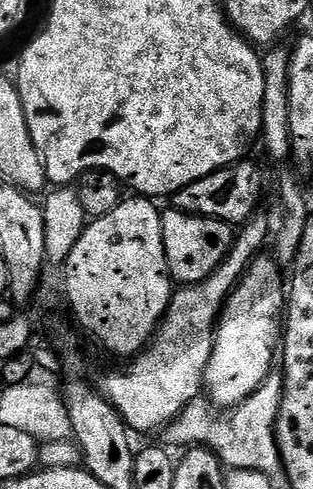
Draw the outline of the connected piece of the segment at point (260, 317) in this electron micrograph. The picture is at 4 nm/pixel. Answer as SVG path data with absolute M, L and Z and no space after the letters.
M262 253L245 270L245 275L235 290L229 294L221 317L217 320L217 329L213 332L213 352L211 361L205 370L205 386L212 406L217 409L232 409L242 403L274 370L275 352L283 339L283 320L287 314L287 279L281 276L281 267L269 256Z

